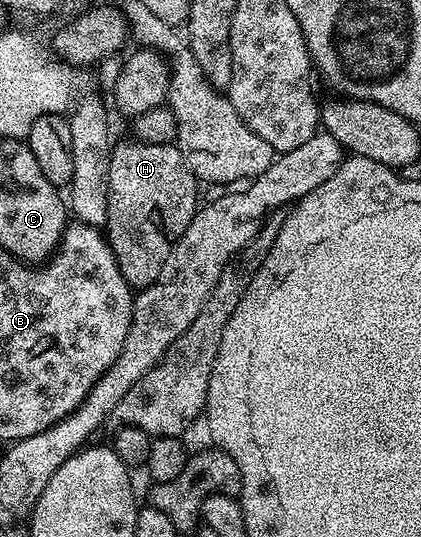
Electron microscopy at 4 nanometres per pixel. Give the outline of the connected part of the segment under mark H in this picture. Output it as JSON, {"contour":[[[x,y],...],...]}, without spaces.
{"contour":[[[116,140],[111,147],[105,236],[121,275],[132,290],[138,291],[153,284],[161,275],[161,267],[165,267],[171,247],[189,227],[200,201],[195,190],[197,178],[185,163],[178,145],[130,140]]]}

